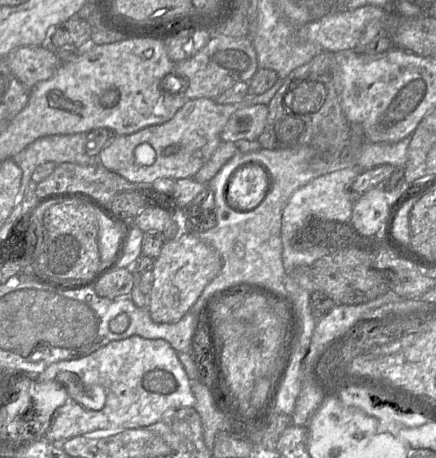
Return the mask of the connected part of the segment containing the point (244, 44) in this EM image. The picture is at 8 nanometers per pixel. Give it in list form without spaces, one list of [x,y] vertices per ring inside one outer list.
[[[212,35],[207,45],[191,58],[175,63],[174,73],[187,82],[187,100],[215,99],[238,82],[249,82],[258,71],[257,54],[249,37]]]

